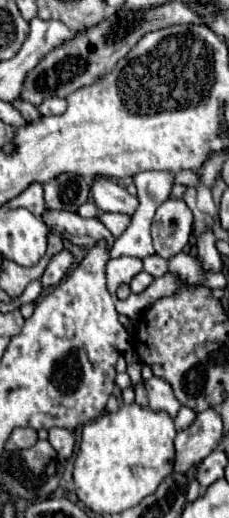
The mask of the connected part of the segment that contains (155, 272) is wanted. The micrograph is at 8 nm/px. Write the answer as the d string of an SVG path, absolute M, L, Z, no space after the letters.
M151 255L151 257L145 257L143 259L143 271L147 271L153 277L165 275L167 269L169 269L167 261L163 261L163 257L159 257L159 255Z

